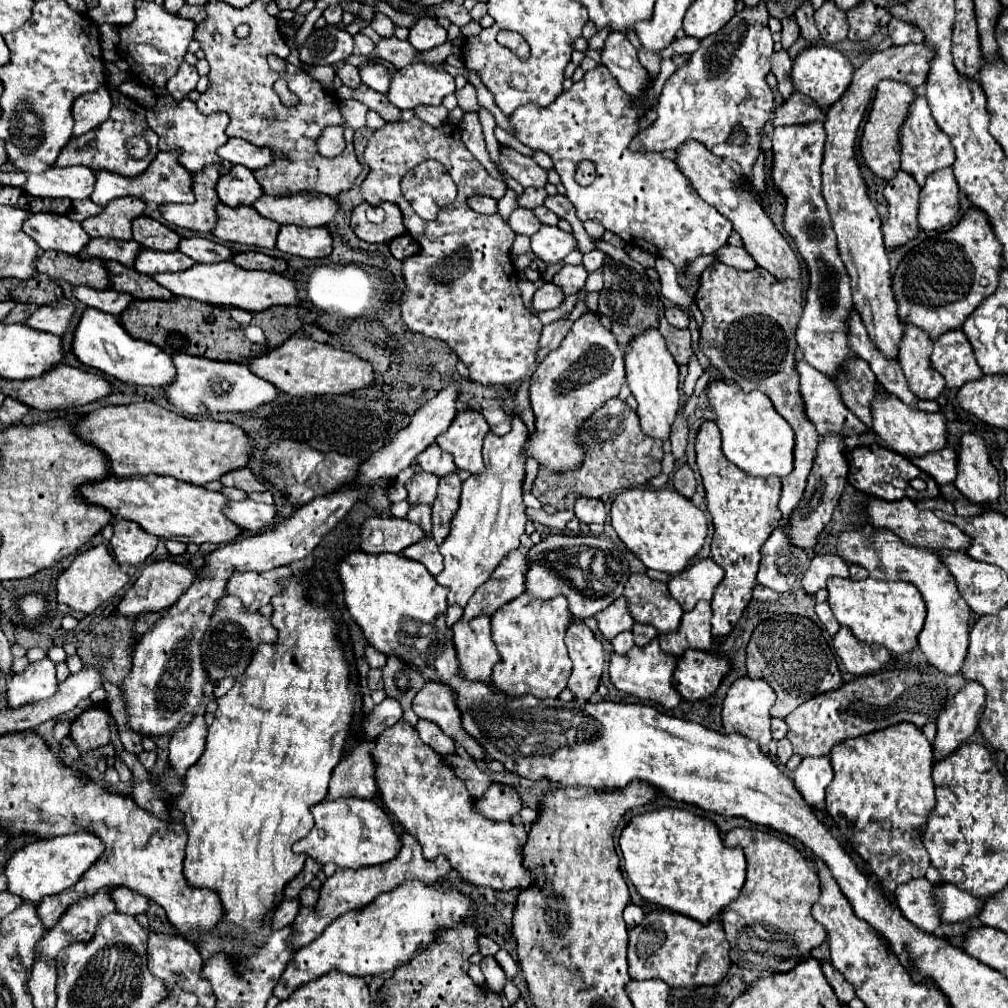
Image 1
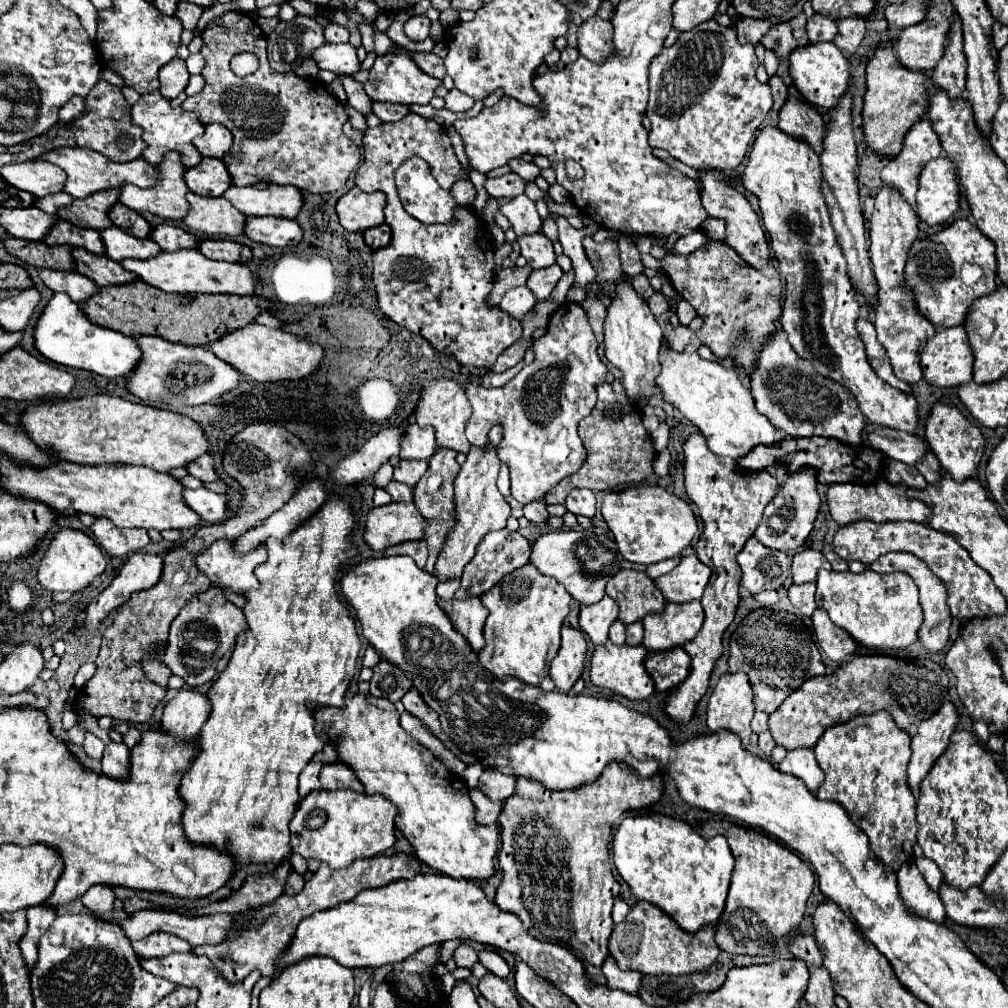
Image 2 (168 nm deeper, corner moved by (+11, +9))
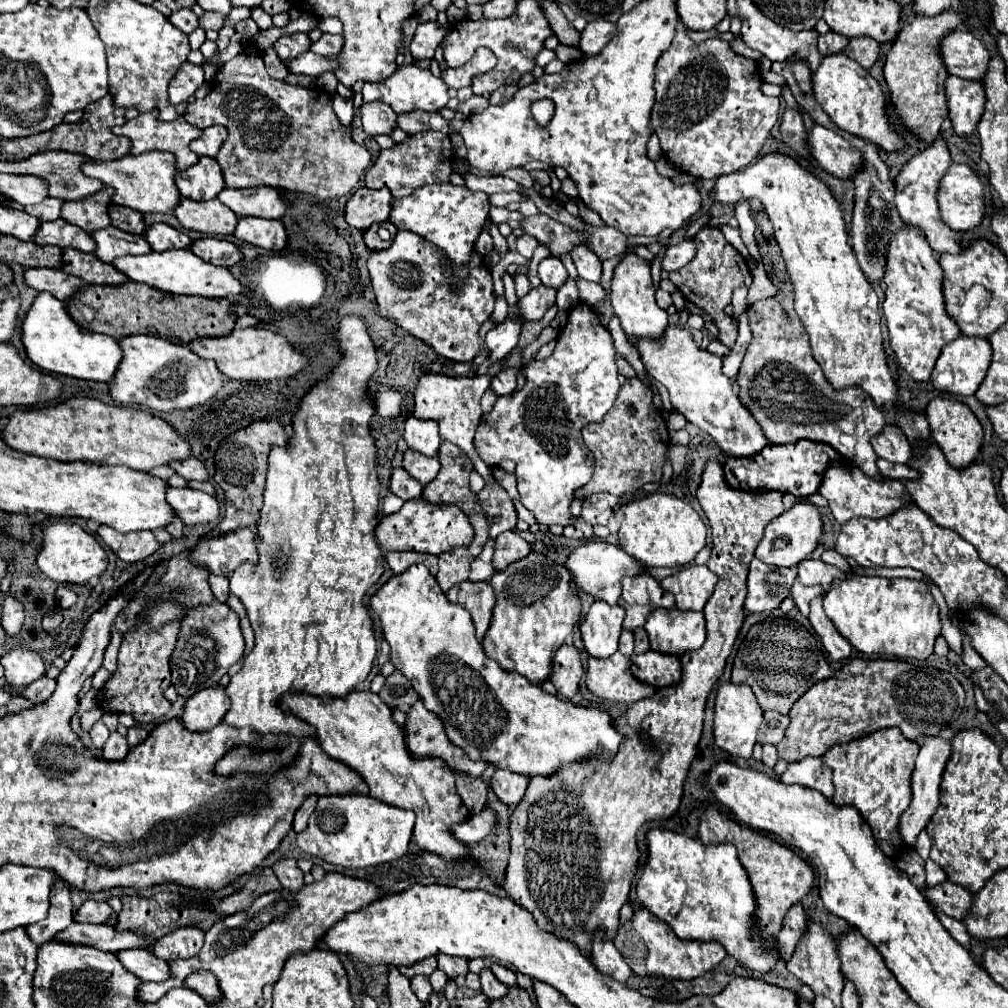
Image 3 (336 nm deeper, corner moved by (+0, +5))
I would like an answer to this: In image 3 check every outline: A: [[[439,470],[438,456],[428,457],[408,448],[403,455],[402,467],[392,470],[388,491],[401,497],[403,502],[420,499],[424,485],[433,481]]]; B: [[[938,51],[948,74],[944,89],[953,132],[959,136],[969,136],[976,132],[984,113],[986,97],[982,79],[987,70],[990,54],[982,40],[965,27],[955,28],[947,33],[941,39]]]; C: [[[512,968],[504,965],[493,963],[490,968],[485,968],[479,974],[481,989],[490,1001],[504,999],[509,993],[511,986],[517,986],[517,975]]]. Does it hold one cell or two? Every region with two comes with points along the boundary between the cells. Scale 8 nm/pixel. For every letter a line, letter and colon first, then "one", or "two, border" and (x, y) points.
A: two, border (401, 468), (412, 477), (423, 485)
B: two, border (948, 75), (956, 74), (964, 78), (981, 81)
C: two, border (490, 967), (493, 974), (509, 988)

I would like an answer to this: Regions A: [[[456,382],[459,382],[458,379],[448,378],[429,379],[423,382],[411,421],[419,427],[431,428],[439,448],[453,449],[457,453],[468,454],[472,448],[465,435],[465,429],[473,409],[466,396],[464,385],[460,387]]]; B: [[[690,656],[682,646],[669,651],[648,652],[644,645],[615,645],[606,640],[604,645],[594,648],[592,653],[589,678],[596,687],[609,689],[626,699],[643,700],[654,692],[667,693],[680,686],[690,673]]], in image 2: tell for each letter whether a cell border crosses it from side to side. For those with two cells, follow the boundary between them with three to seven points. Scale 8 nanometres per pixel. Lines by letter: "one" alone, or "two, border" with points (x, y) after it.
A: one
B: two, border (648, 652), (643, 659), (643, 666), (653, 681), (655, 691)

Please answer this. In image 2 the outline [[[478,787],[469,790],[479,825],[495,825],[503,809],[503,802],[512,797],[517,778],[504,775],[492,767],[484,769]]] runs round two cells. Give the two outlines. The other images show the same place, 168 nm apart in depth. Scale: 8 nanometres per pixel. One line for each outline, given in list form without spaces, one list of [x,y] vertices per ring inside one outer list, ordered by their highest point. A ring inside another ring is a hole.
[[[492,767],[484,769],[478,788],[488,799],[505,802],[514,794],[517,778],[504,775]]]
[[[478,787],[469,790],[475,809],[475,820],[479,825],[495,825],[503,809],[503,802],[488,799]]]

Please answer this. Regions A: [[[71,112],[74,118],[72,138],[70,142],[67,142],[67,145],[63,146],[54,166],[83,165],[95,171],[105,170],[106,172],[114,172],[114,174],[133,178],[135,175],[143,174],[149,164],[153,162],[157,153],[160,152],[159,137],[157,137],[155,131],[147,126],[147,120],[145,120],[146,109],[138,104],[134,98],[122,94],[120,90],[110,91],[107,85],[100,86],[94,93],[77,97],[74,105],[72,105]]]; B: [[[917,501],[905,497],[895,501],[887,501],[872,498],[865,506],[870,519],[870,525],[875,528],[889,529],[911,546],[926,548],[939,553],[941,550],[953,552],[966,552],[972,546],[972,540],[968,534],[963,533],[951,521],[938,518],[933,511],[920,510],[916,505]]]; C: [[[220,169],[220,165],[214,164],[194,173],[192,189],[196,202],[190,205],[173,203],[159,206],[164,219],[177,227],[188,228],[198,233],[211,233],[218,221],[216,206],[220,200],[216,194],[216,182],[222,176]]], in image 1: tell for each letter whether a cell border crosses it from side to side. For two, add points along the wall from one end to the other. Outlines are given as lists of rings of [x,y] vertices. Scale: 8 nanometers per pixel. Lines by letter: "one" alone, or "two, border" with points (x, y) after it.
A: two, border (111, 91), (111, 107), (108, 117), (85, 133), (72, 137)
B: one
C: one

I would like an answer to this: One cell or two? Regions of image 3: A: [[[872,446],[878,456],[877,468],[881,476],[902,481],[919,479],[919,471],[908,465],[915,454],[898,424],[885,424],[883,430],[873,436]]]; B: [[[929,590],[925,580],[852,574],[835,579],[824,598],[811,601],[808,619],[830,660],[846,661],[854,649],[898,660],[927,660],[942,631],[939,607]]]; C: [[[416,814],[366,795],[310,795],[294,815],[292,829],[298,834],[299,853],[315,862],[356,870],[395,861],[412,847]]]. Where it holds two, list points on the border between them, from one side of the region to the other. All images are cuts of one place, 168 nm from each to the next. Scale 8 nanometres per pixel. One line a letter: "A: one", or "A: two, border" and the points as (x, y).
A: two, border (878, 458), (893, 462), (907, 464)
B: two, border (822, 598), (824, 613), (834, 627), (854, 648)
C: two, border (319, 796), (313, 811), (308, 817), (306, 826), (297, 833)

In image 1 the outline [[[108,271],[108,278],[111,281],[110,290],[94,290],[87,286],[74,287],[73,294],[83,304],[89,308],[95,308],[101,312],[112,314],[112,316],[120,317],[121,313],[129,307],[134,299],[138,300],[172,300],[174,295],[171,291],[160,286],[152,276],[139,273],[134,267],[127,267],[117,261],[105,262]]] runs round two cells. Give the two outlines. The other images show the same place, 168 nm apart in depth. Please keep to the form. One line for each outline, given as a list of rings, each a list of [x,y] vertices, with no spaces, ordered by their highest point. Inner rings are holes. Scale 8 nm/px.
[[[117,261],[105,262],[111,286],[117,292],[124,292],[138,300],[172,300],[171,291],[160,286],[152,276],[139,273],[134,267],[127,267]]]
[[[79,286],[74,287],[72,293],[89,308],[95,308],[115,317],[120,317],[121,313],[134,301],[133,296],[117,292],[113,287],[110,290],[94,290],[87,286]]]

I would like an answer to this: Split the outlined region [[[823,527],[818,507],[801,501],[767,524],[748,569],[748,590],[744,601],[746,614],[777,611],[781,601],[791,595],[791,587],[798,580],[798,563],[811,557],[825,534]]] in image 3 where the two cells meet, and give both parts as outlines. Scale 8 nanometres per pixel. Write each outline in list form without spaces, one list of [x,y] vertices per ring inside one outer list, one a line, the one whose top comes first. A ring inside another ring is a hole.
[[[797,501],[791,509],[778,514],[767,524],[761,542],[755,549],[755,557],[769,565],[797,567],[799,562],[809,559],[811,553],[817,548],[822,534],[825,534],[823,527],[818,507],[811,503]]]
[[[754,557],[748,569],[748,590],[744,601],[746,614],[777,611],[781,601],[791,595],[795,580],[798,580],[796,566],[769,565]]]

